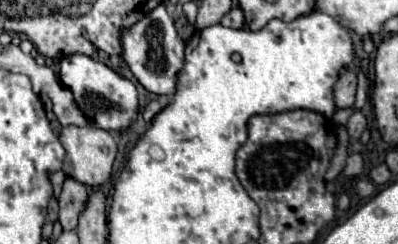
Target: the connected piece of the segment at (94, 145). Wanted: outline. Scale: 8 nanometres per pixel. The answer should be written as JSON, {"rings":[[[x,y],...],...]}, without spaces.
{"rings":[[[64,127],[60,133],[60,143],[66,149],[64,157],[64,173],[68,177],[74,177],[76,181],[90,185],[90,187],[100,187],[102,183],[108,181],[112,163],[116,159],[116,141],[114,137],[98,127]]]}

